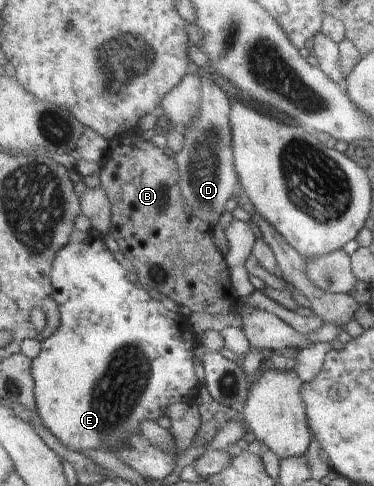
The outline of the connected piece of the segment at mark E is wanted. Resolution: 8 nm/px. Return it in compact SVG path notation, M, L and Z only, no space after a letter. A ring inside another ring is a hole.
M90 230L82 242L70 242L56 254L55 265L52 268L51 282L55 288L53 298L60 306L61 324L54 335L41 342L41 352L38 358L32 362L32 374L35 382L35 400L38 404L38 419L72 452L85 452L88 450L111 451L116 453L120 450L130 436L141 433L140 424L144 420L157 422L162 416L169 413L164 412L170 404L186 405L195 403L199 399L200 380L196 376L194 368L194 349L200 346L200 340L191 328L188 317L178 312L170 312L161 300L153 298L143 287L138 288L128 280L128 272L122 268L122 264L116 260L116 256L110 252L105 240L96 230Z

